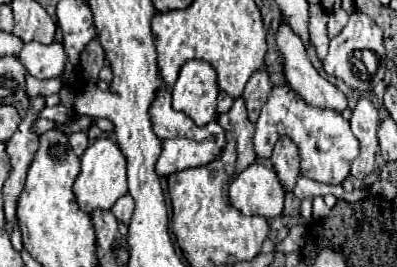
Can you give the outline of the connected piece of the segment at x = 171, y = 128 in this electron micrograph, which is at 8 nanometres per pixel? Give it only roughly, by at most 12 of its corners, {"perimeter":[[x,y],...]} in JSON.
{"perimeter":[[161,88],[149,108],[163,144],[155,172],[205,166],[225,146],[217,122],[197,128]]}

